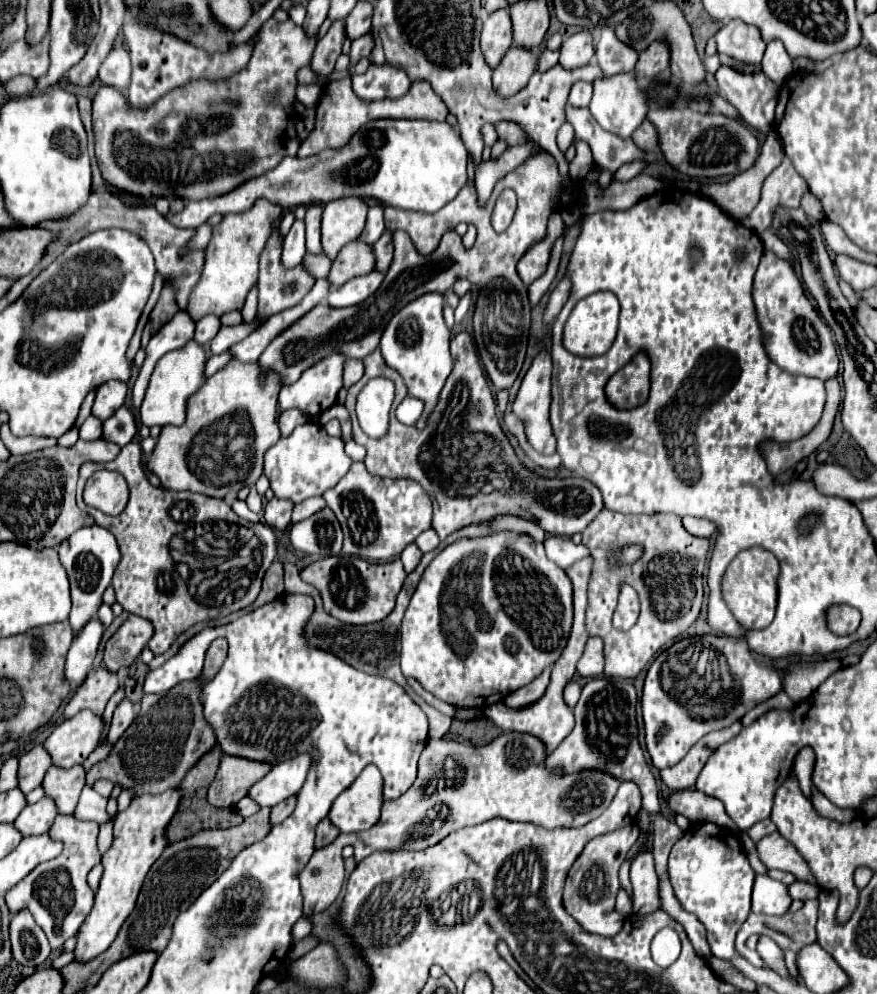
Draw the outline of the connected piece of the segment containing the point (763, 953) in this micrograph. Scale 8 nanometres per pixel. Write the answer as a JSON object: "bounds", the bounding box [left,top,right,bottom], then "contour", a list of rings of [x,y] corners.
{"bounds":[757,936,791,978],"contour":[[[759,936],[757,952],[759,952],[759,956],[763,958],[763,962],[767,966],[775,968],[777,974],[781,974],[783,978],[791,978],[789,972],[787,972],[787,968],[785,968],[785,962],[783,962],[783,950],[769,936]]]}

